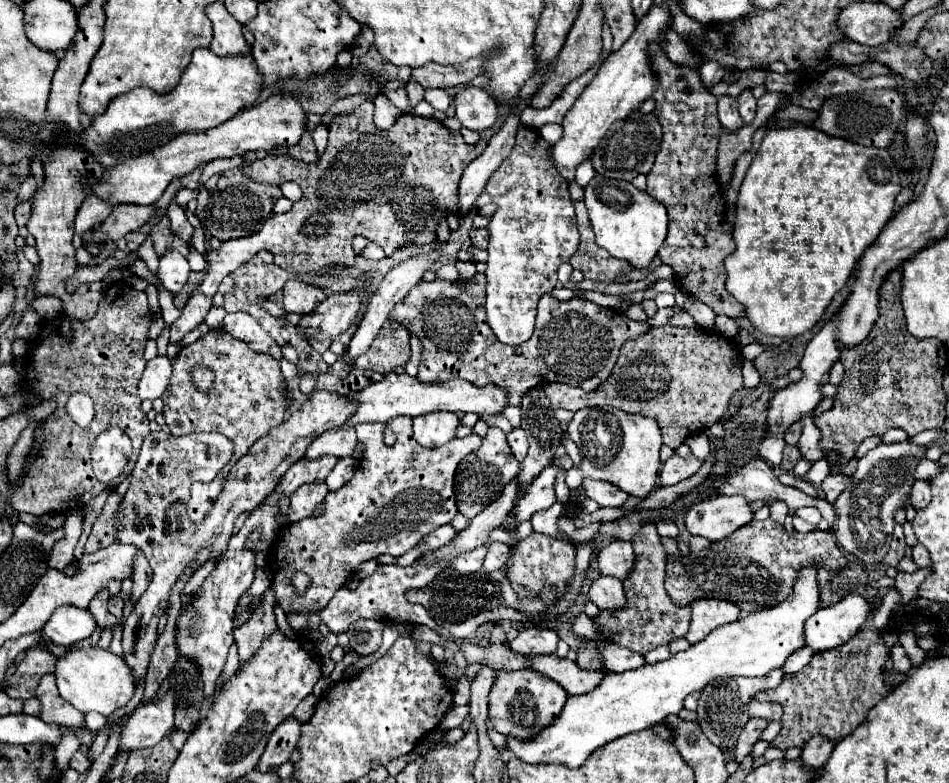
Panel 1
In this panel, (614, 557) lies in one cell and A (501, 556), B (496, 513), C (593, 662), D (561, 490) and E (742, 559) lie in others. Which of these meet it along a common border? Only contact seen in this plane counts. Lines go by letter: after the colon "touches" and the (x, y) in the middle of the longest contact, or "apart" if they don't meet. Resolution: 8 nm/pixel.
A: apart
B: apart
C: touches (635, 560)
D: apart
E: apart

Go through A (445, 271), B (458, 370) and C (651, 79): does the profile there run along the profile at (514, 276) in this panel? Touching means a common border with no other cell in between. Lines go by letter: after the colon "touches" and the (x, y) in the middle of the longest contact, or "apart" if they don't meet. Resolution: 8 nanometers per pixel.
A: apart
B: touches (492, 329)
C: touches (556, 167)

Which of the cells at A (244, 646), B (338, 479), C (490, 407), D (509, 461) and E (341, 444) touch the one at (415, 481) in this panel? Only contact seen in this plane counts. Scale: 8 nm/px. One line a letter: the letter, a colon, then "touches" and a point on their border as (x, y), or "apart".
A: touches (273, 596)
B: touches (347, 480)
C: touches (383, 422)
D: touches (455, 472)
E: touches (355, 434)

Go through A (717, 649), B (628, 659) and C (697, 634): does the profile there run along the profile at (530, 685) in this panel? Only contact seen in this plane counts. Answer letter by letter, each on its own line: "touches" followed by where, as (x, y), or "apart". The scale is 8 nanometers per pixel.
A: touches (541, 730)
B: apart
C: apart

